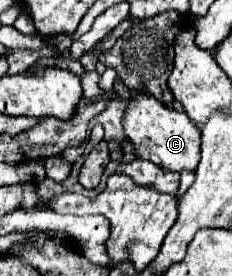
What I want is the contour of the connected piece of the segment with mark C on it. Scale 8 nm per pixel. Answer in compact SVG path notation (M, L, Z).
M137 93L129 101L123 117L123 131L133 143L133 153L137 159L147 159L169 171L195 171L199 163L201 131L189 121L185 113L179 113L173 107L165 107L149 93Z

